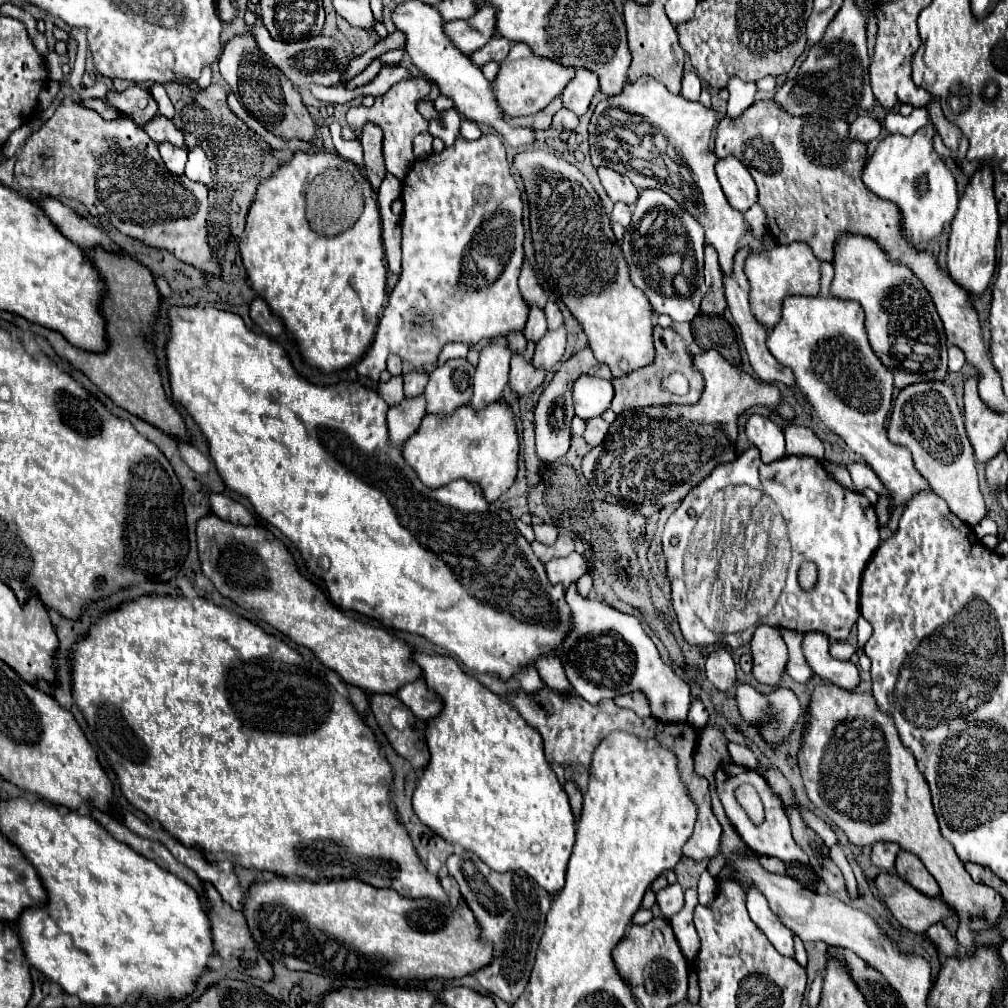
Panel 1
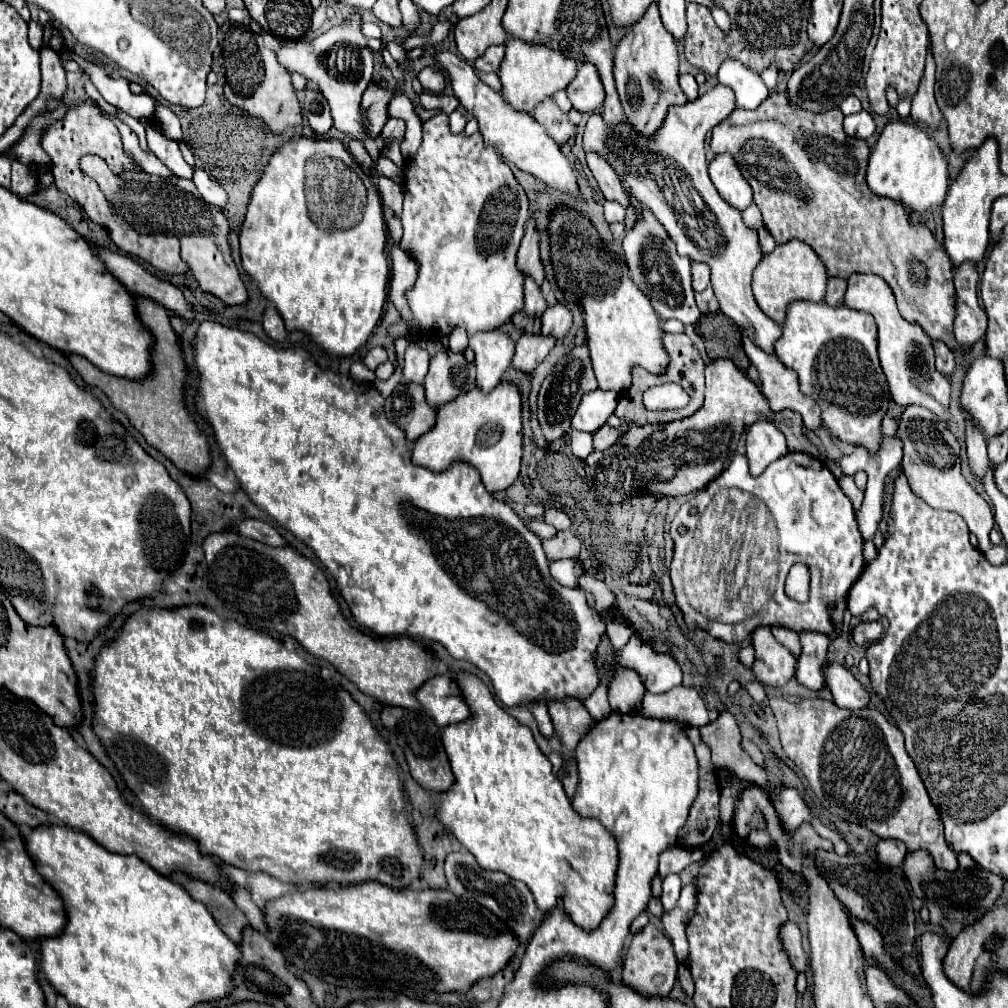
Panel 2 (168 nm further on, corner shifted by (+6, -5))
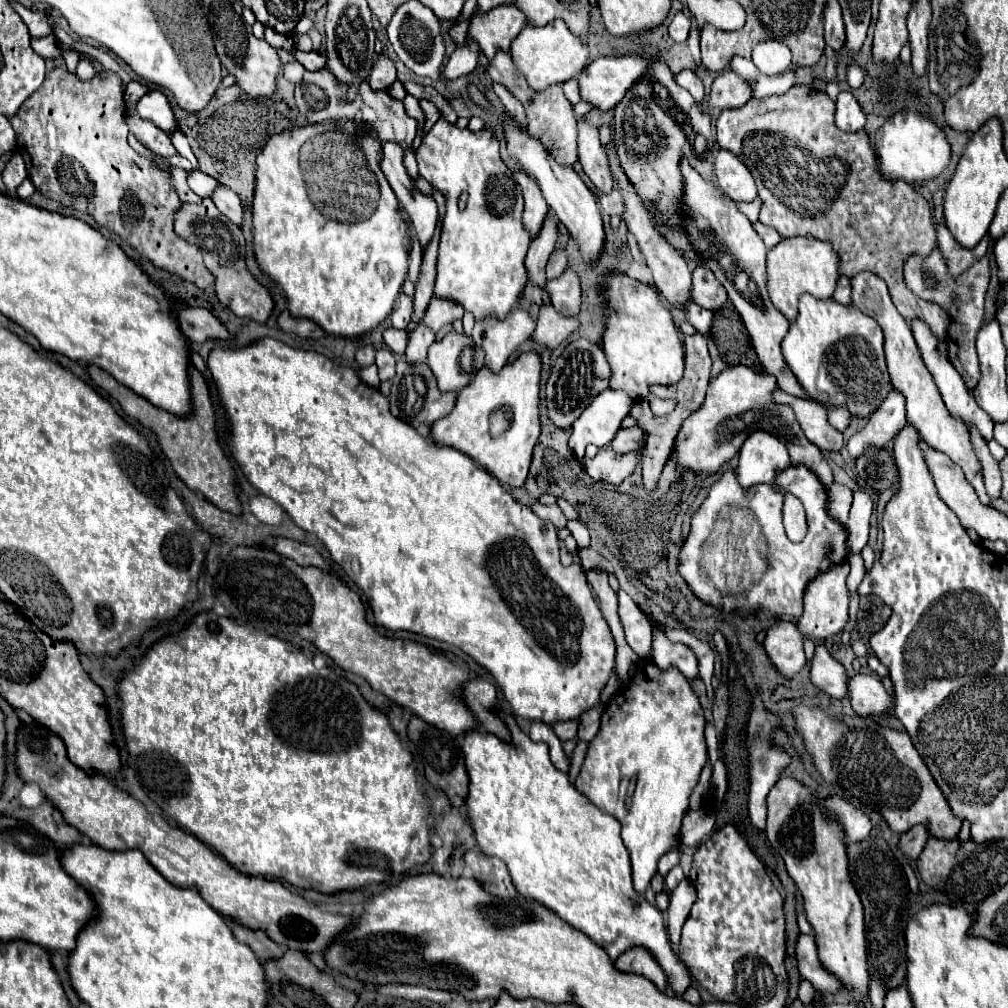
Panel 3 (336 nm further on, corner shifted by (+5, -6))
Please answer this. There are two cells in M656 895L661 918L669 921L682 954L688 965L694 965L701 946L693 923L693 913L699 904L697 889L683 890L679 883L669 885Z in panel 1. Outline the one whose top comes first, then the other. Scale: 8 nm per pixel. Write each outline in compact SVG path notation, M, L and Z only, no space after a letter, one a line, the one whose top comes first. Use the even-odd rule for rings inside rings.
M679 883L669 885L656 895L656 904L661 912L661 918L670 921L673 915L679 913L685 903L685 890L681 887Z
M697 889L685 890L685 903L679 913L672 916L669 923L672 927L682 954L688 965L694 965L701 946L700 938L693 923L693 913L699 904Z

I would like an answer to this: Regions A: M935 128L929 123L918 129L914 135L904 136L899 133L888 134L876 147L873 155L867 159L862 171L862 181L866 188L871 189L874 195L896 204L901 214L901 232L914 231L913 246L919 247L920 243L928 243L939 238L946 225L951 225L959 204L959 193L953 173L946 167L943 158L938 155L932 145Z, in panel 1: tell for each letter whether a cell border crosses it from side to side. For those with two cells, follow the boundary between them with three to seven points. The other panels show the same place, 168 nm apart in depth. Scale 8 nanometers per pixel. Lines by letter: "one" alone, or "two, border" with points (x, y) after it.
A: one

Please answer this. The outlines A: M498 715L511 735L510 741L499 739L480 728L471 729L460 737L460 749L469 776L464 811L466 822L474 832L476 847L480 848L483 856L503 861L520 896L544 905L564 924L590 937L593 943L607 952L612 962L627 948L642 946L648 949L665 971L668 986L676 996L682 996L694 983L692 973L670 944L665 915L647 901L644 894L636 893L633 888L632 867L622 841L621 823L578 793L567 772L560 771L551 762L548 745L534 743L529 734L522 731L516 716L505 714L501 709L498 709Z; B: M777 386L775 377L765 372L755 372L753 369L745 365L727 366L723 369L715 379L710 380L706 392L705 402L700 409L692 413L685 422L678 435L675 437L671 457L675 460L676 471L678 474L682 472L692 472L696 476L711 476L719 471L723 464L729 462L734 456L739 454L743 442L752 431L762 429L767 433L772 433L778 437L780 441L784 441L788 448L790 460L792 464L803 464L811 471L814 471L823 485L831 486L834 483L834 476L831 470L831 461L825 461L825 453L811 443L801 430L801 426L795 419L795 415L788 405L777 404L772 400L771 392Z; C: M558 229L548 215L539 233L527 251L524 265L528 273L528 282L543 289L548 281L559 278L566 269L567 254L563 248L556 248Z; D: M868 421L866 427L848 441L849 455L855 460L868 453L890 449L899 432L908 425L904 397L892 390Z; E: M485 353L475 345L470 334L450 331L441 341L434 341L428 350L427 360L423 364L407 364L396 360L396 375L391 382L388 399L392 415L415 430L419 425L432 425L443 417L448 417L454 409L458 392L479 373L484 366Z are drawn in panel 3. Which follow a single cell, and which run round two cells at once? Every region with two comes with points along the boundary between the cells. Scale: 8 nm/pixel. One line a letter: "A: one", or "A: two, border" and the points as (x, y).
A: one
B: one
C: two, border (555, 247), (548, 256), (545, 265), (545, 277), (548, 280)
D: one
E: two, border (426, 362), (434, 377), (435, 386), (440, 391), (457, 392)

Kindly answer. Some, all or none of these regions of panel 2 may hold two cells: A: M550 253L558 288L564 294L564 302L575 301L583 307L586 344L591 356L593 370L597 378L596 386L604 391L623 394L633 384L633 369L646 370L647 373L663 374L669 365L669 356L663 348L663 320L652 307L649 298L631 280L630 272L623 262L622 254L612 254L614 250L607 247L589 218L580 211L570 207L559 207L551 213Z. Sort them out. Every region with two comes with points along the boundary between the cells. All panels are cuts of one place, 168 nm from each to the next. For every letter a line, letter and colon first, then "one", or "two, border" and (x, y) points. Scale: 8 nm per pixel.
A: one

